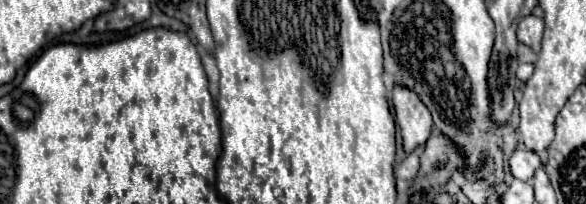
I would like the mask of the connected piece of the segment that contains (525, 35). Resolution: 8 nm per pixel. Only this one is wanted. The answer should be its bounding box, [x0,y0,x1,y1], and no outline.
[517,17,543,53]

